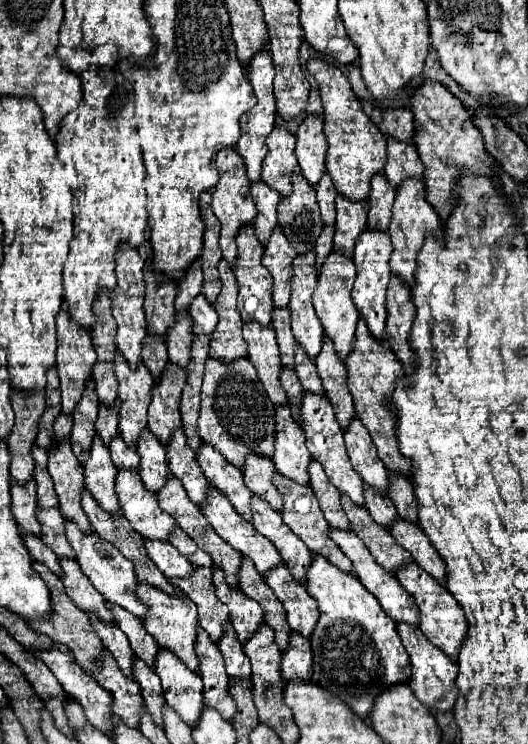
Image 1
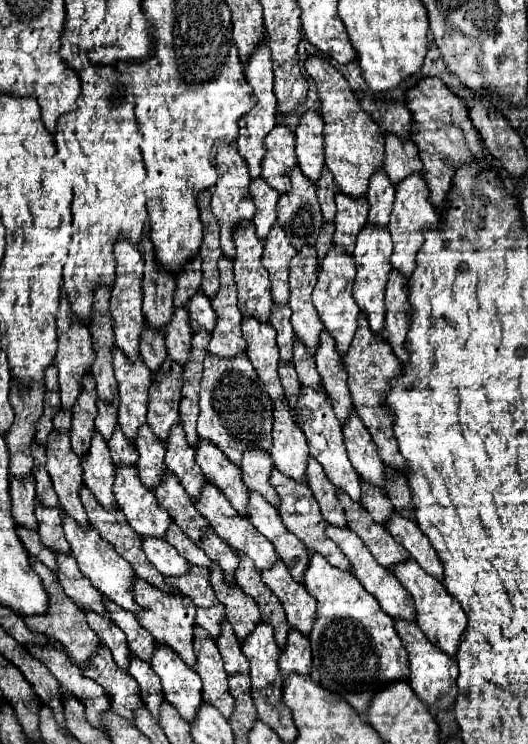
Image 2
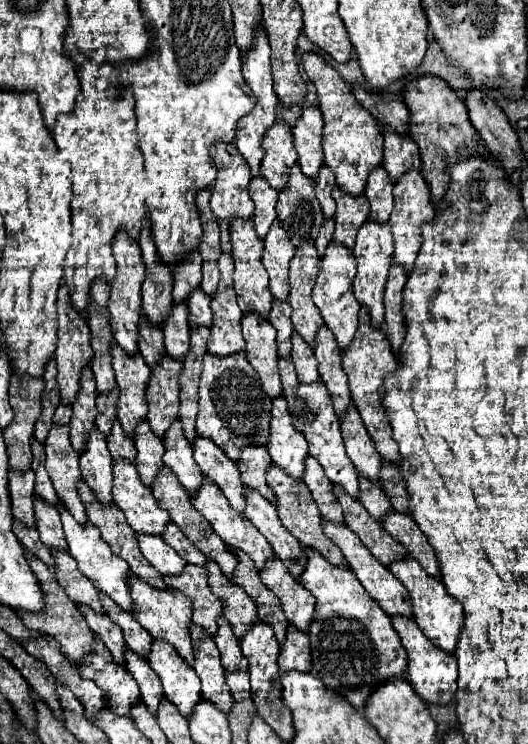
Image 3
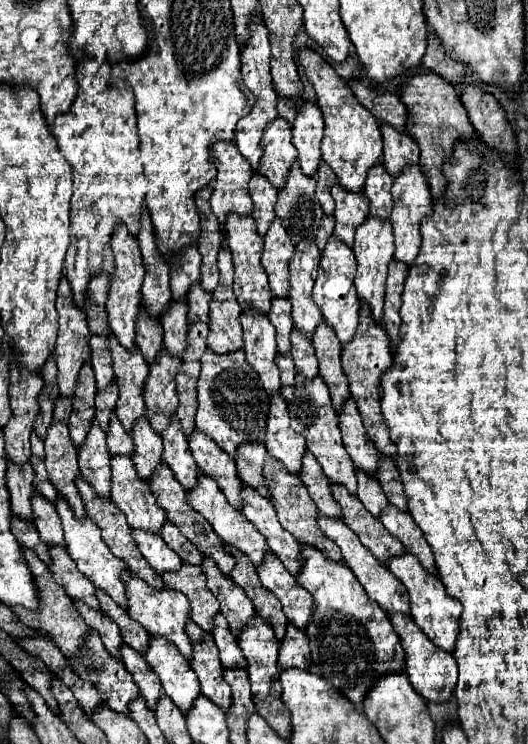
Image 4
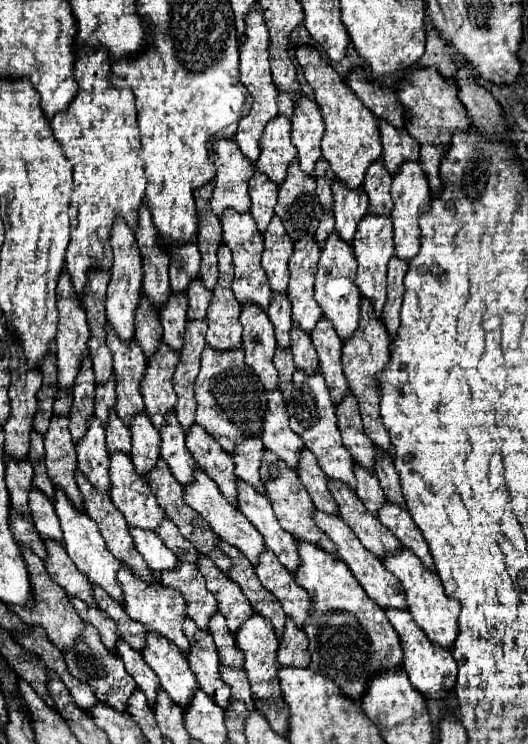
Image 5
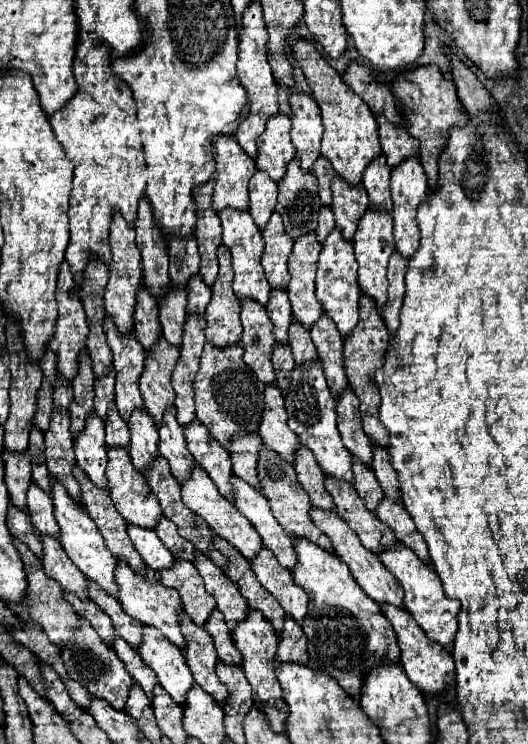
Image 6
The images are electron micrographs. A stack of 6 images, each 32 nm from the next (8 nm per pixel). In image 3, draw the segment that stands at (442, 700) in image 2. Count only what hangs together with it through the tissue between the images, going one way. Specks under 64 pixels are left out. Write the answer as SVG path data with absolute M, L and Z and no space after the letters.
M392 618L392 624L398 636L402 638L402 646L408 652L408 680L414 692L428 704L438 704L438 706L450 704L456 696L456 678L458 678L456 658L452 654L446 654L438 646L434 646L422 634L422 630L416 626L412 618Z

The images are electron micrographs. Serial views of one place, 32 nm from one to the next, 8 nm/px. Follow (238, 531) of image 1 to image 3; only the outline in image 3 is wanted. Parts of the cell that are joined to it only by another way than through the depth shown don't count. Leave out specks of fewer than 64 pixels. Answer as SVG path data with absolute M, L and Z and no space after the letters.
M208 478L204 480L202 488L198 490L198 494L192 496L190 500L192 500L194 508L196 508L196 510L198 510L198 512L200 512L200 514L212 524L214 532L216 532L216 534L218 534L218 536L220 536L230 548L246 552L246 554L254 560L254 564L256 564L258 570L262 570L270 558L276 558L276 554L274 554L270 542L266 542L266 538L264 538L262 534L258 534L258 530L252 526L252 522L250 522L246 516L238 514L238 512L226 502L226 496L224 496L224 494L222 494L222 492L220 492L220 490L208 480Z

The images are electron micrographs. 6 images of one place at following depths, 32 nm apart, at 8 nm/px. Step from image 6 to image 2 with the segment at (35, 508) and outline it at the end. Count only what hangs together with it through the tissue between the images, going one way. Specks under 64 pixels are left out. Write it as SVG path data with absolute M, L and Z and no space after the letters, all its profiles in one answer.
M36 504L36 520L40 524L38 534L44 546L54 550L56 554L72 554L70 544L64 538L60 508L44 508L42 504Z

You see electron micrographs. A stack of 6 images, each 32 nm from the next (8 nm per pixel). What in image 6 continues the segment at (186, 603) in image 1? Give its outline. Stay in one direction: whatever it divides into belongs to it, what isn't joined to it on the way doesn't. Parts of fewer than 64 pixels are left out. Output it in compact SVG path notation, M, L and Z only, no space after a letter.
M118 562L118 570L116 570L116 584L120 588L120 604L124 608L124 612L134 618L140 620L144 626L152 626L156 630L160 630L172 644L176 644L180 650L184 650L186 638L180 632L180 614L184 612L182 608L182 600L178 590L174 588L166 588L156 580L156 572L148 570L146 576L138 576L134 574L134 570L130 570L130 566L126 566L126 562Z

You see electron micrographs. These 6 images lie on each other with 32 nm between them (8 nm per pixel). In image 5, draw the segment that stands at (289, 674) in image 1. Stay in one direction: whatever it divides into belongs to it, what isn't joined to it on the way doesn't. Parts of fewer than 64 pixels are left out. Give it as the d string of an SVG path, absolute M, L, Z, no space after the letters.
M286 620L286 632L278 648L278 664L280 666L296 666L308 668L310 652L308 652L308 638L302 628L294 626L294 622Z

